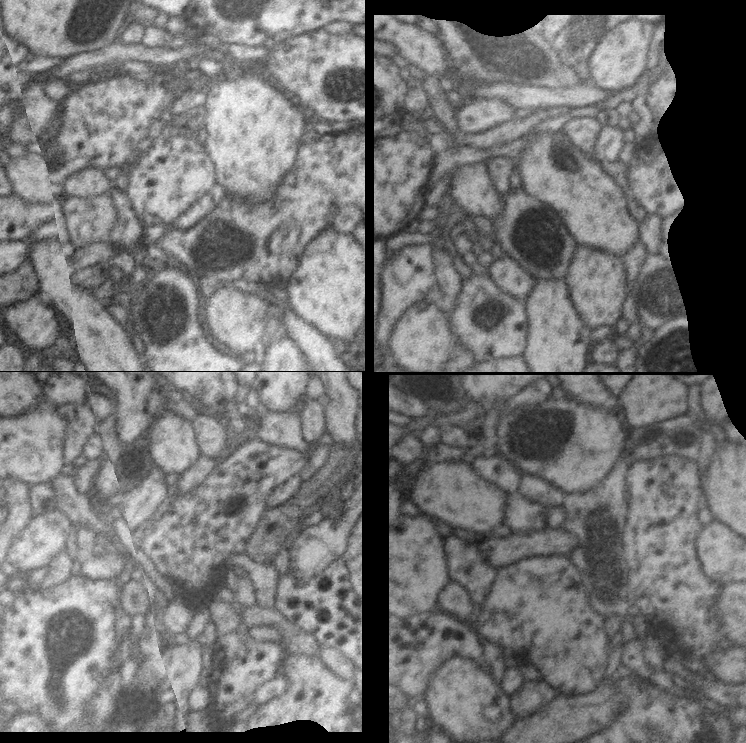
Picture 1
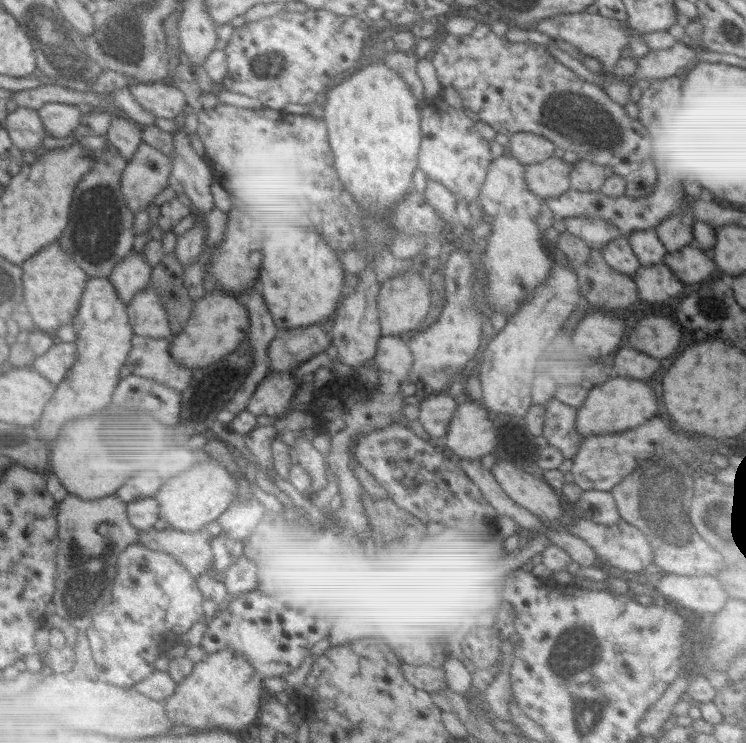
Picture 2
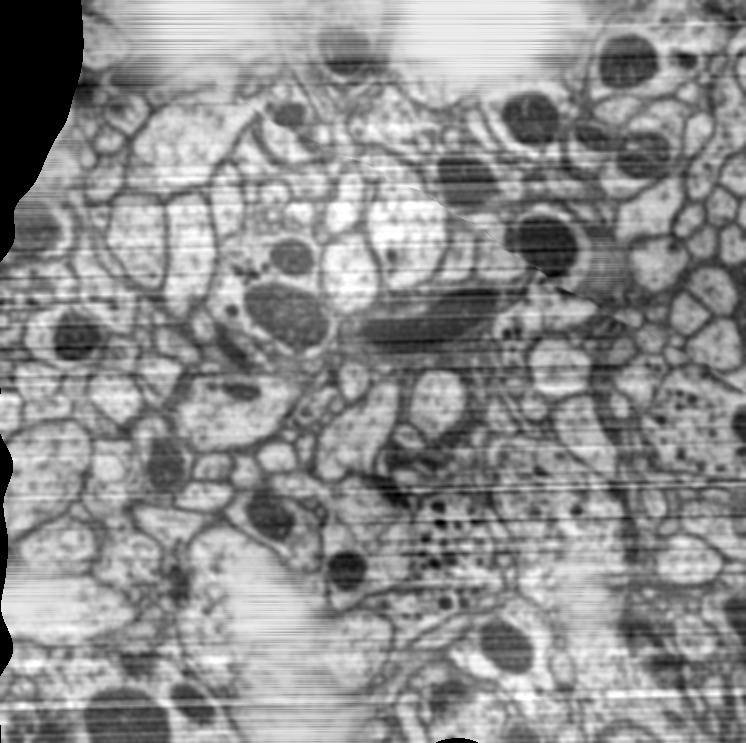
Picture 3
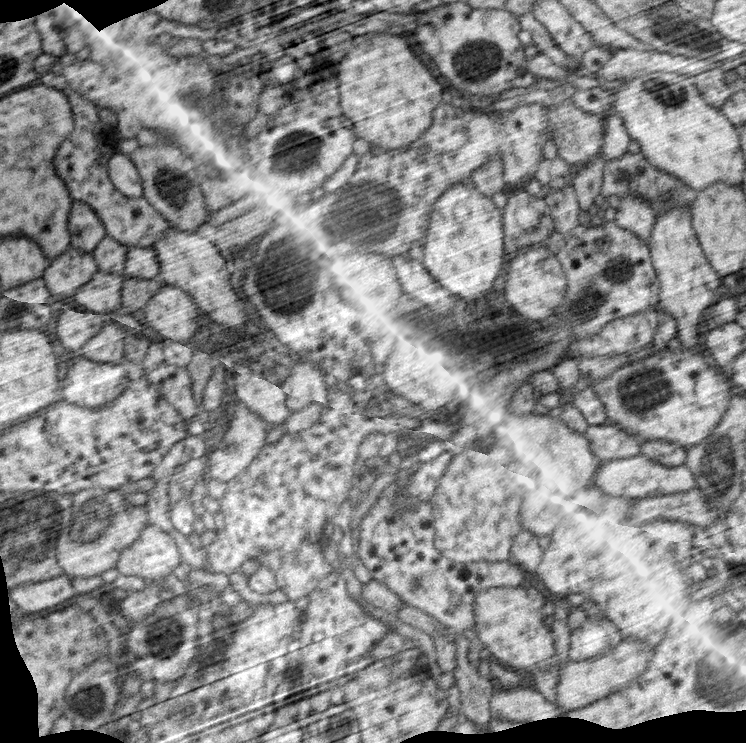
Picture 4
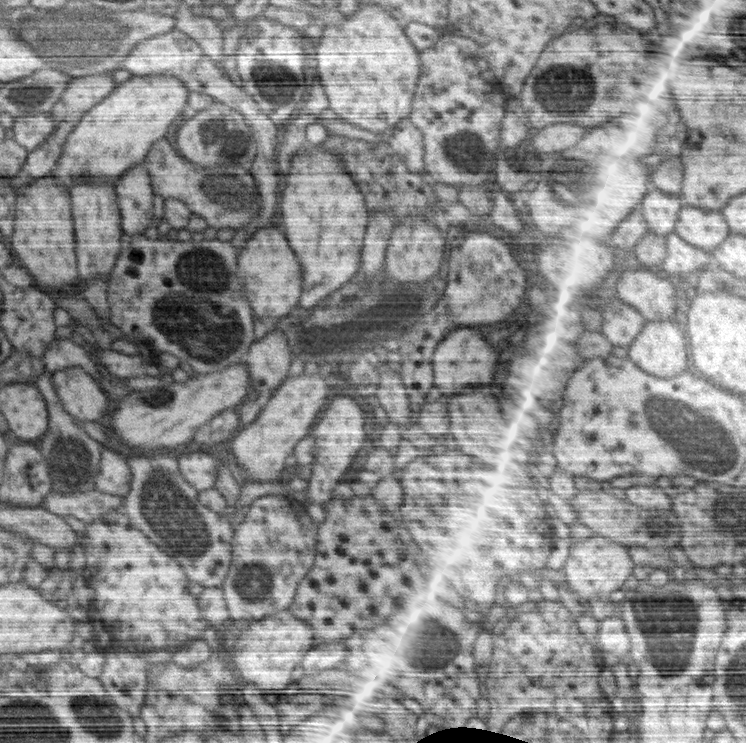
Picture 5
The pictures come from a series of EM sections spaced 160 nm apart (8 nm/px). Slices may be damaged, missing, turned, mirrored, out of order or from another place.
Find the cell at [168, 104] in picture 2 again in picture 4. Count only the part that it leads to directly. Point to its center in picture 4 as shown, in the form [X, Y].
[627, 64]

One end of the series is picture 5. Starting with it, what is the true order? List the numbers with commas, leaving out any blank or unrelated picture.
5, 3, 4, 1, 2

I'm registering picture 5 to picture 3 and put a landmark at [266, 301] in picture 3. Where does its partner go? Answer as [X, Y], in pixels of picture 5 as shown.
[173, 314]

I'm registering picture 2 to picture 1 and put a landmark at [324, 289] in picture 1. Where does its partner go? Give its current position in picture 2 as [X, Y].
[314, 268]

